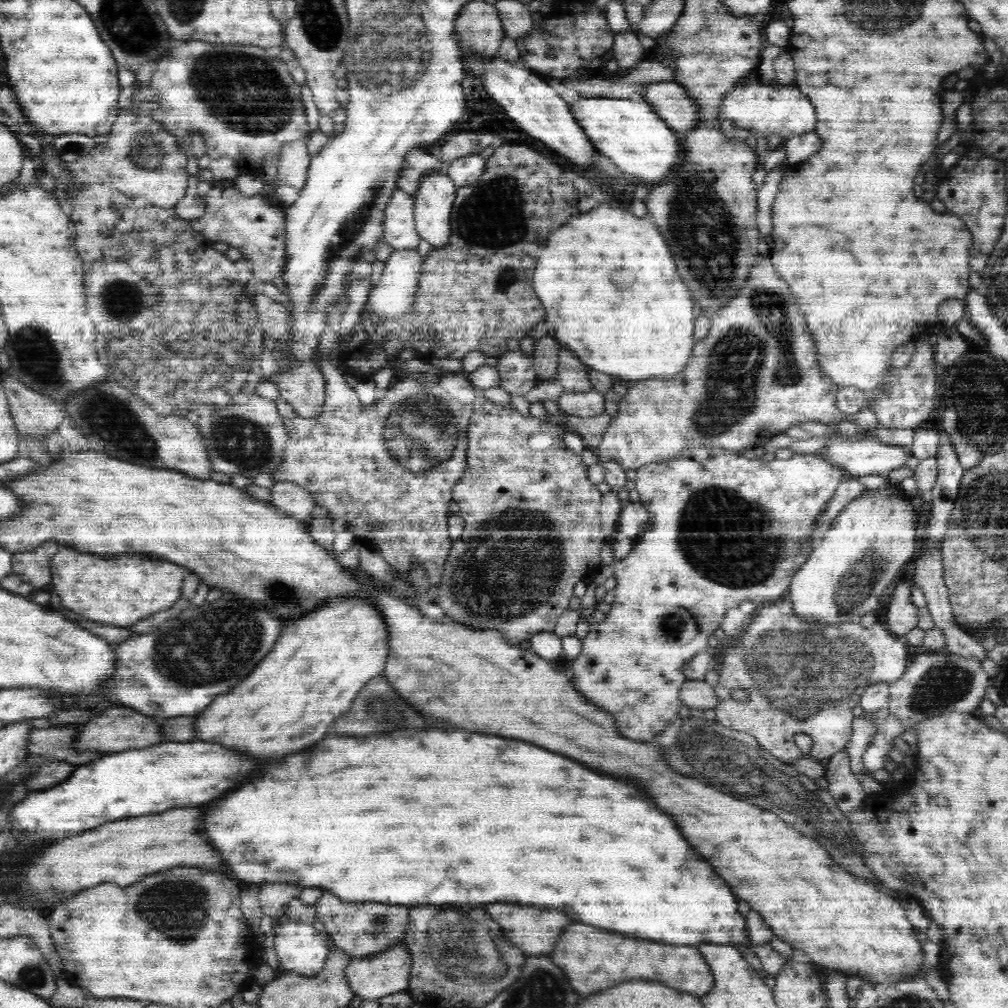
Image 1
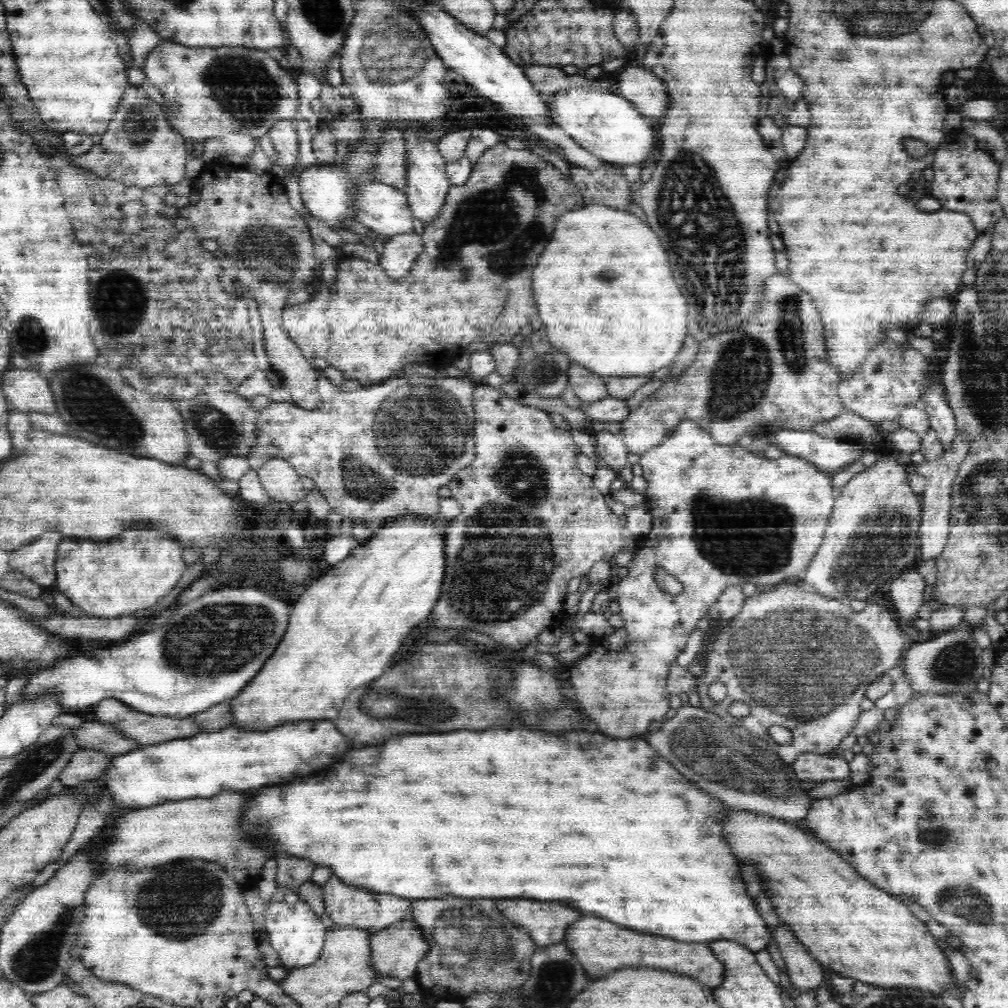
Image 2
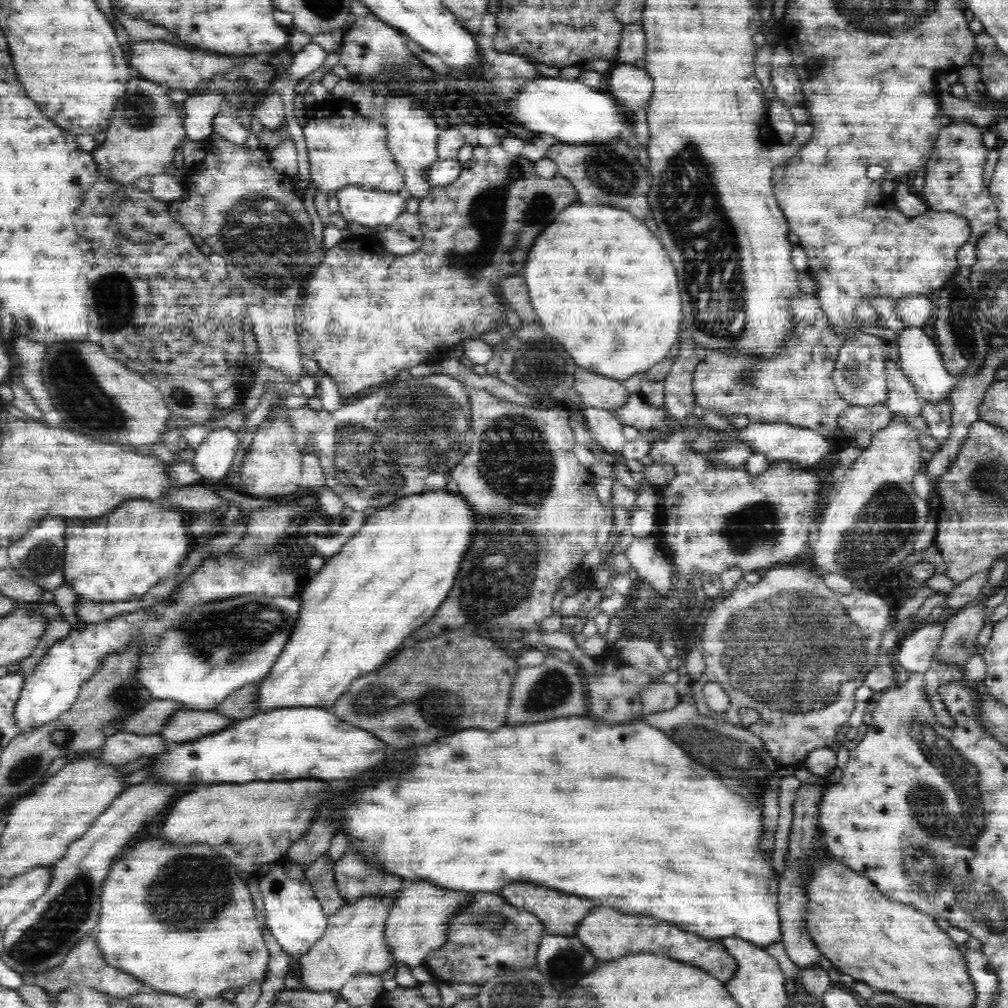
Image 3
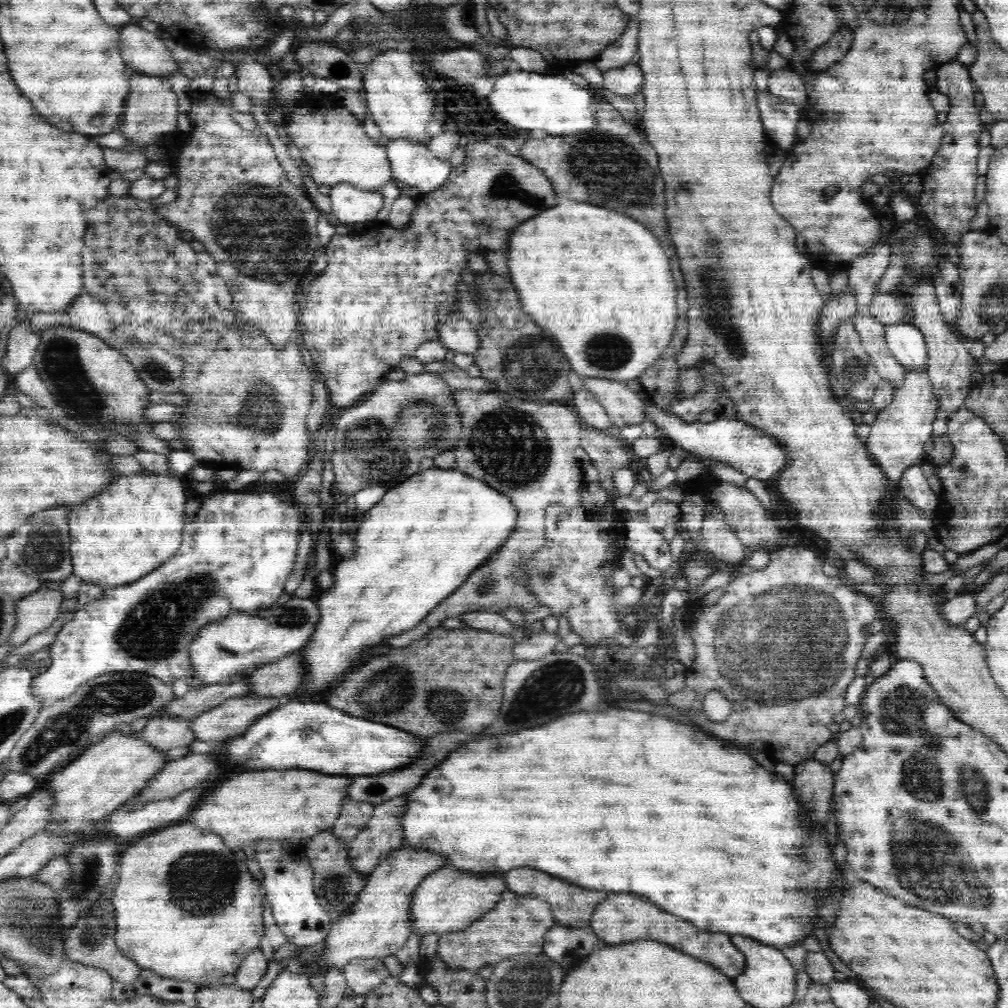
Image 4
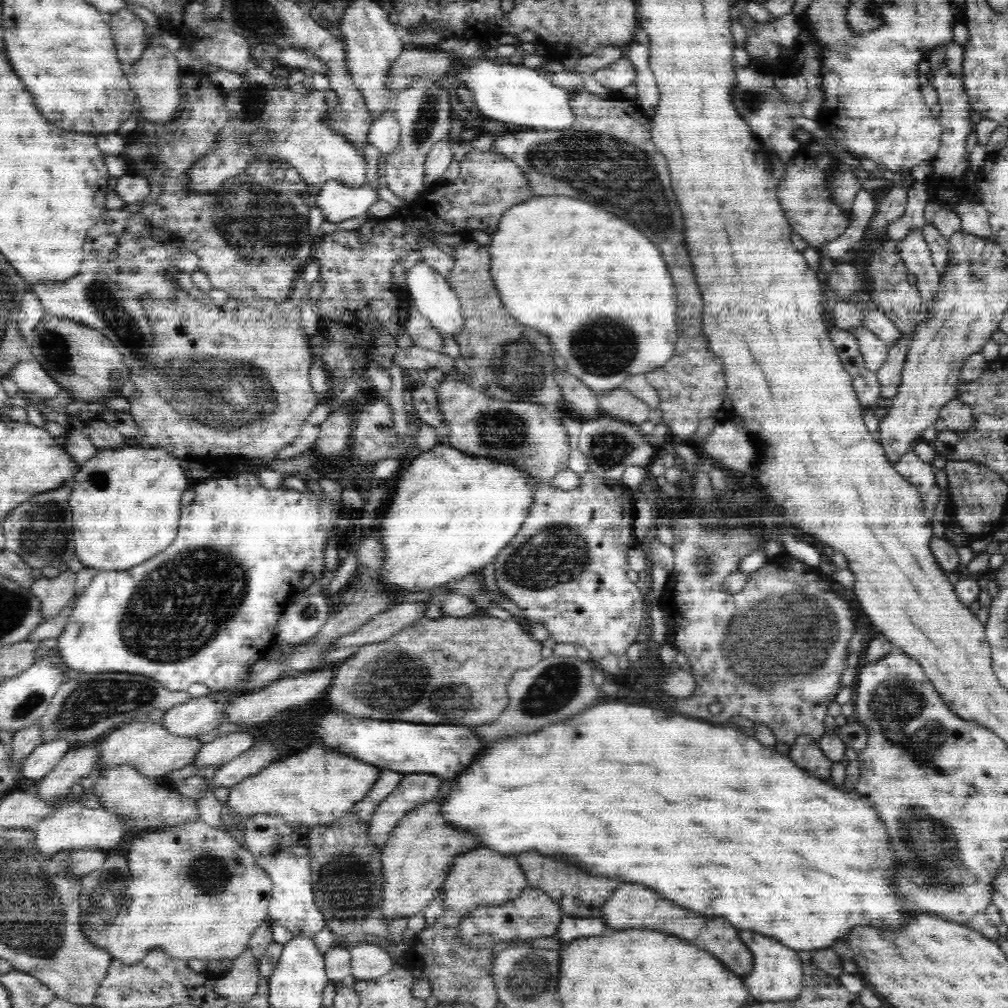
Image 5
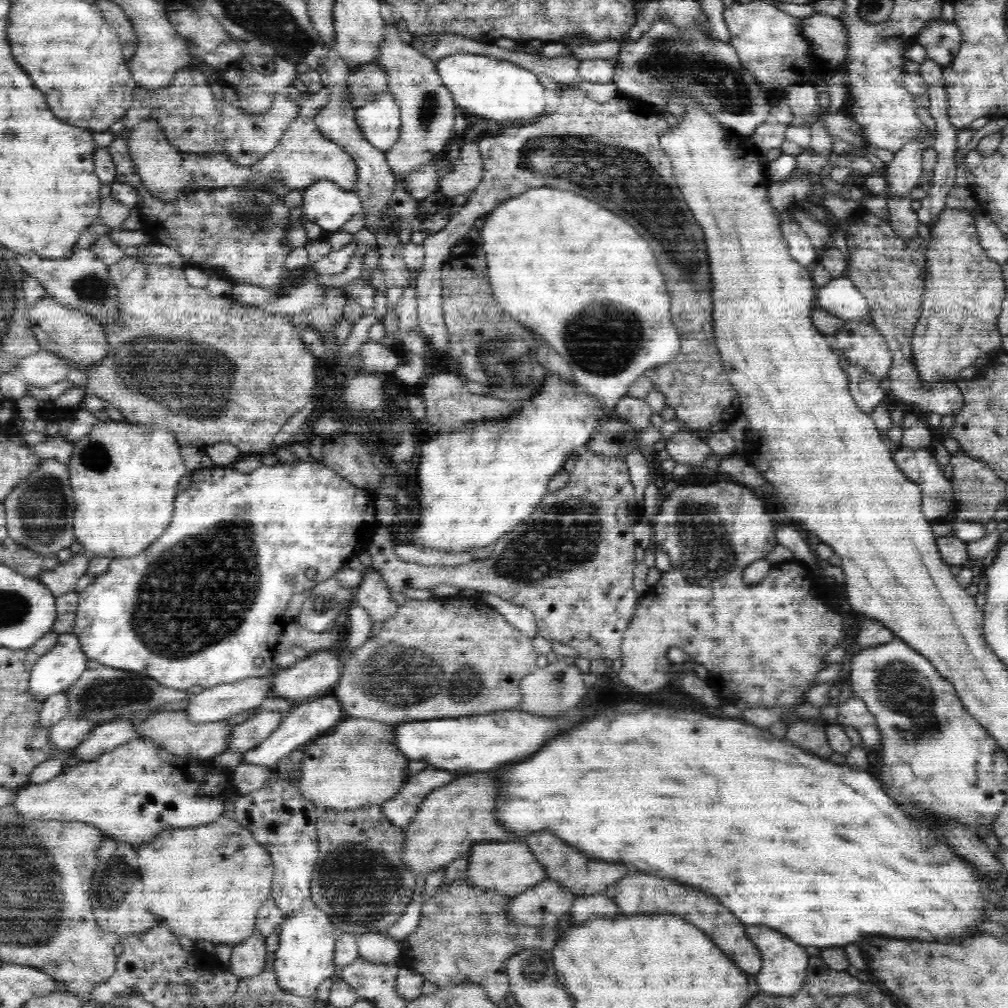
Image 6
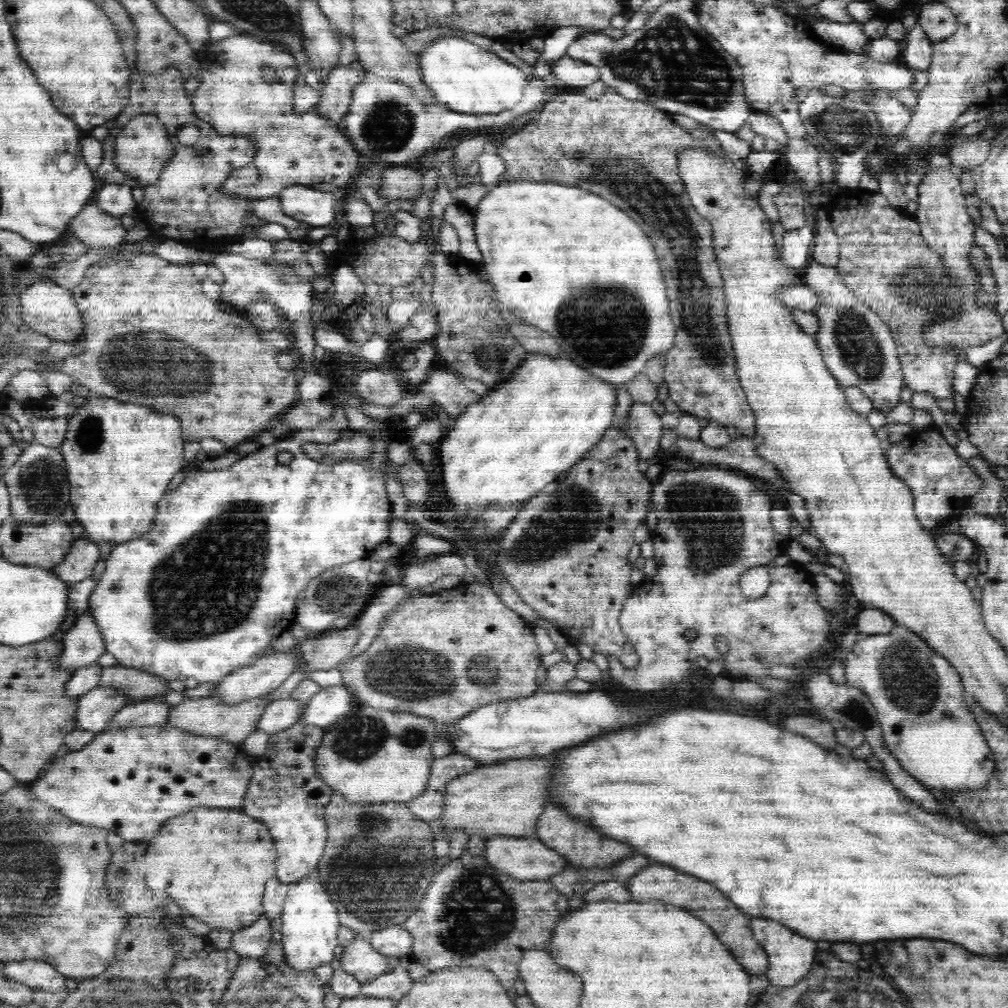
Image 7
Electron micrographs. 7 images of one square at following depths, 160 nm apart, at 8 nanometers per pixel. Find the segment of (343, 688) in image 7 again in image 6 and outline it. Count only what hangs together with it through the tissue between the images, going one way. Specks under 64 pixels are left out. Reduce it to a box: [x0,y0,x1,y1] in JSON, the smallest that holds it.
[241,691,344,769]

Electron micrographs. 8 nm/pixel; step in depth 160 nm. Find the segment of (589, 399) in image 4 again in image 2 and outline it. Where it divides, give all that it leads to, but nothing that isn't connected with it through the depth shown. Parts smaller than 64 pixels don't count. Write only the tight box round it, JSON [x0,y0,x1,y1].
[591,430,629,476]

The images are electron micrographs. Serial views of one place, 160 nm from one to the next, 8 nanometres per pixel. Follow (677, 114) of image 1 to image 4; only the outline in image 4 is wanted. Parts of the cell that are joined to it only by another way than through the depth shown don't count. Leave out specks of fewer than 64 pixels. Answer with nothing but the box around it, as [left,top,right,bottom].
[603,62,644,97]

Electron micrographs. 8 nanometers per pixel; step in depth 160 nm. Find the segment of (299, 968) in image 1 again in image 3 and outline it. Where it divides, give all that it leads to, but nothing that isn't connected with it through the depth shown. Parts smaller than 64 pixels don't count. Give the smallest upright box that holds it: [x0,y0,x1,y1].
[259,860,328,959]

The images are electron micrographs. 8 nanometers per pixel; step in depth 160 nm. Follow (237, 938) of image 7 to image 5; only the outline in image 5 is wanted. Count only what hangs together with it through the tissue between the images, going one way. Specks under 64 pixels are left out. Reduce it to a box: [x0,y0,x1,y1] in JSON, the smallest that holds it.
[214,948,262,1004]

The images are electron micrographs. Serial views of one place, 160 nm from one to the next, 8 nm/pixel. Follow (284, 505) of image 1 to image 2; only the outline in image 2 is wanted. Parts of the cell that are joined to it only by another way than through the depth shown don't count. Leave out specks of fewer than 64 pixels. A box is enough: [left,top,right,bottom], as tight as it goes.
[257,457,307,506]

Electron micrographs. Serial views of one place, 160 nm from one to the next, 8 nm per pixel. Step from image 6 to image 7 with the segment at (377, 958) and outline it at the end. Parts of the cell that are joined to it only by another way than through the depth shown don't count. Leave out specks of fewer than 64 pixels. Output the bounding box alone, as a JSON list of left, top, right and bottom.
[366,925,412,956]

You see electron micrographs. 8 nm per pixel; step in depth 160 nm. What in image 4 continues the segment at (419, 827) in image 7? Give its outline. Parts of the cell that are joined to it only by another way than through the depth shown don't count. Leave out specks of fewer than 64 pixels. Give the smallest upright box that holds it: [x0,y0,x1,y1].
[302,830,367,920]

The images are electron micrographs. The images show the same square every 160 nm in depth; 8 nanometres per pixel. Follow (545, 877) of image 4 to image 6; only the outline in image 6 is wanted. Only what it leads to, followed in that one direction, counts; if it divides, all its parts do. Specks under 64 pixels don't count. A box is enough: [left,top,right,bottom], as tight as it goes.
[524,832,628,898]

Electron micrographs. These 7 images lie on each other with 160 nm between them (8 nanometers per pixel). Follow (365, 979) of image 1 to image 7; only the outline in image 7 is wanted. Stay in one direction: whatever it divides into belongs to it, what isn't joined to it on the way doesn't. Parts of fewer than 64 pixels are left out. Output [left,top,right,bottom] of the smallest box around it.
[485,834,568,880]

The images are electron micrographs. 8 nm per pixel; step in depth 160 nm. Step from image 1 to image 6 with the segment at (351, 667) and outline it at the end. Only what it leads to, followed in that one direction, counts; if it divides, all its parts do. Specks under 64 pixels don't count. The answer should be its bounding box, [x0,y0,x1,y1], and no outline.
[408,372,604,552]

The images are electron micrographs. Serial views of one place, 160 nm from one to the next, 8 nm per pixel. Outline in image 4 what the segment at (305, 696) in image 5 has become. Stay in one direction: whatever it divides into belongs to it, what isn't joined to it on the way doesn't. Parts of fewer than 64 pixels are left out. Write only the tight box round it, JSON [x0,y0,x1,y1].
[191,695,284,742]

